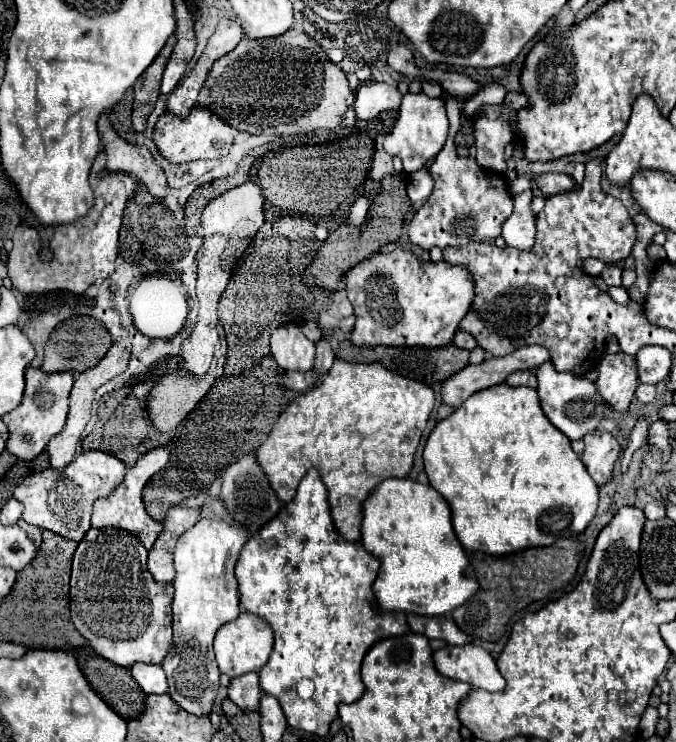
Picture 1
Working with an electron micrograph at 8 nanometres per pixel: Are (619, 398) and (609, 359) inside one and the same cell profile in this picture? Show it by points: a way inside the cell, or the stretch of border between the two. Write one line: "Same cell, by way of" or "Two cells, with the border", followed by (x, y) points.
Same cell, by way of (616, 386), (621, 369)

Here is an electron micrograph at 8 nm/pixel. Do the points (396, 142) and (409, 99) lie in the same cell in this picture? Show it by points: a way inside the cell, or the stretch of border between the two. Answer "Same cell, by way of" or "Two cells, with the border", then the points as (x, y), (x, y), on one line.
Same cell, by way of (405, 121)

